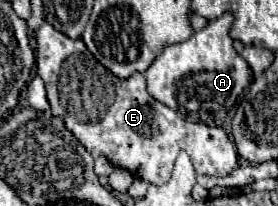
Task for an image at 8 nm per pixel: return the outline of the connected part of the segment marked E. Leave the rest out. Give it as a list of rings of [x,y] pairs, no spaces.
[[[43,22],[37,30],[37,74],[43,78],[47,88],[47,98],[53,108],[53,116],[63,118],[67,130],[87,148],[87,152],[97,158],[105,156],[113,166],[129,170],[133,176],[139,176],[151,184],[165,184],[171,178],[171,170],[175,164],[175,158],[181,150],[185,150],[193,162],[193,168],[197,174],[205,176],[229,176],[239,164],[239,156],[235,150],[233,140],[227,136],[223,128],[211,128],[207,124],[195,124],[185,118],[181,118],[175,110],[169,106],[157,102],[145,86],[145,76],[135,72],[131,78],[121,80],[113,72],[109,72],[105,66],[93,58],[93,54],[87,50],[85,42],[71,40],[69,36],[55,30],[49,22]]]

